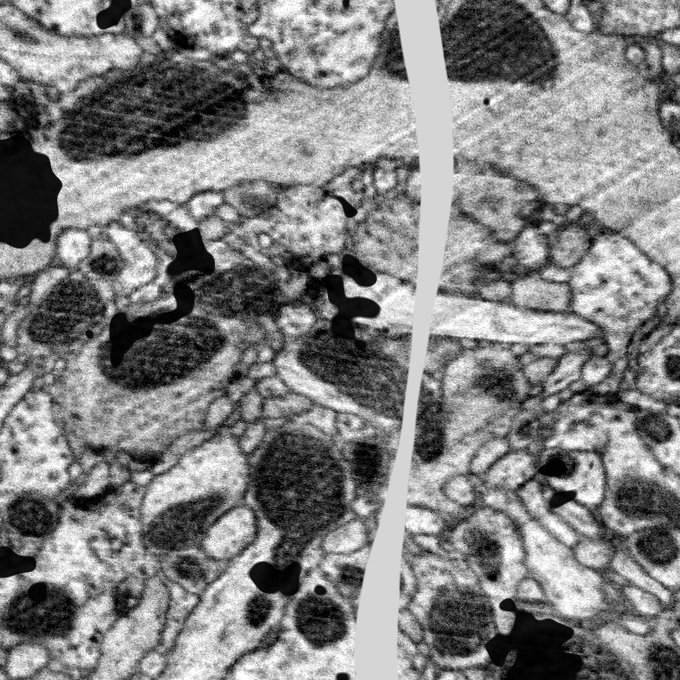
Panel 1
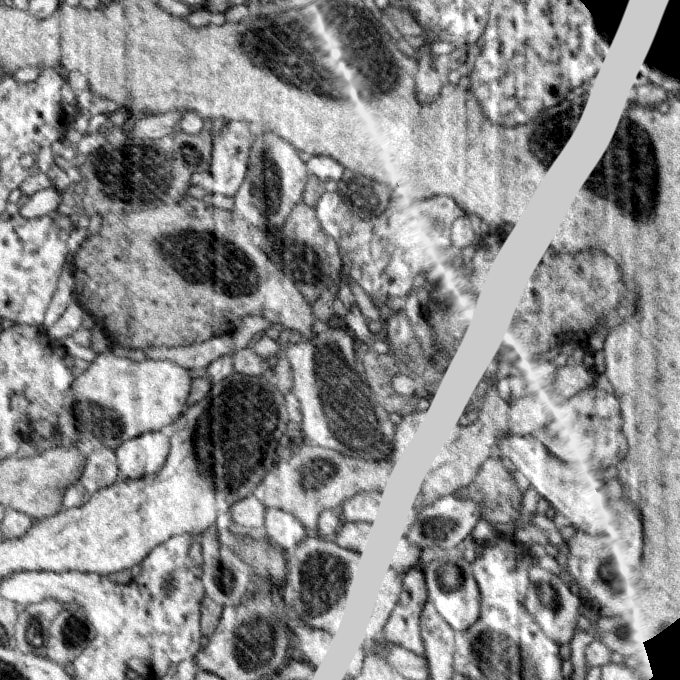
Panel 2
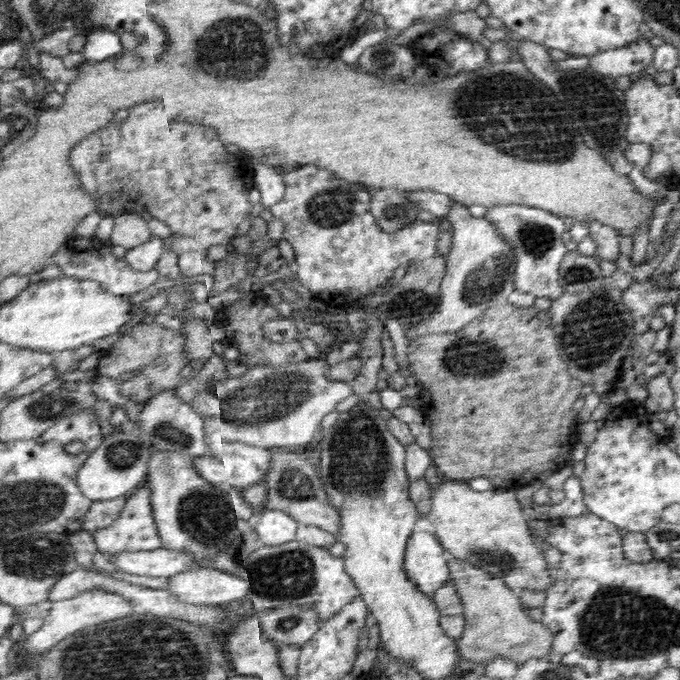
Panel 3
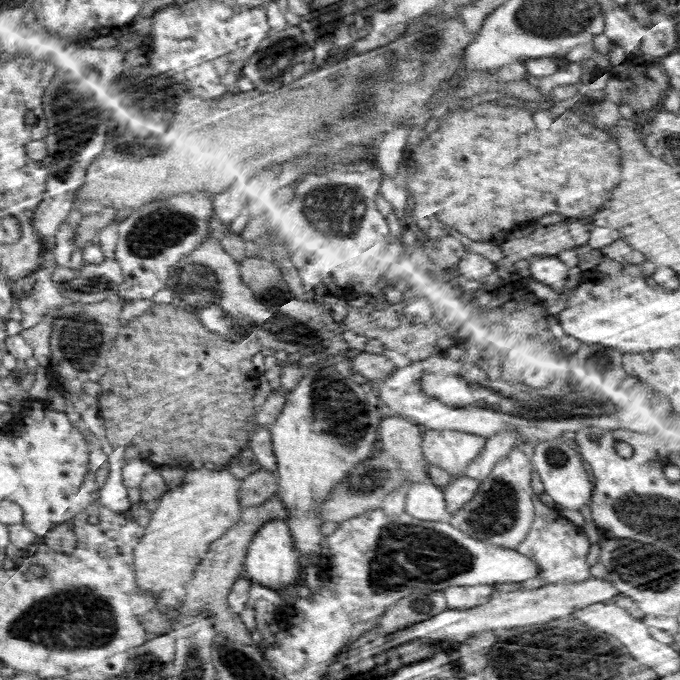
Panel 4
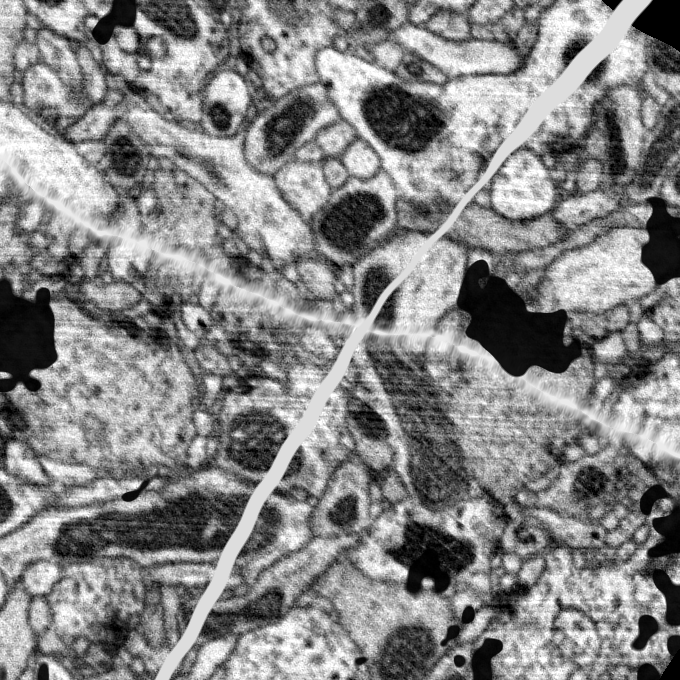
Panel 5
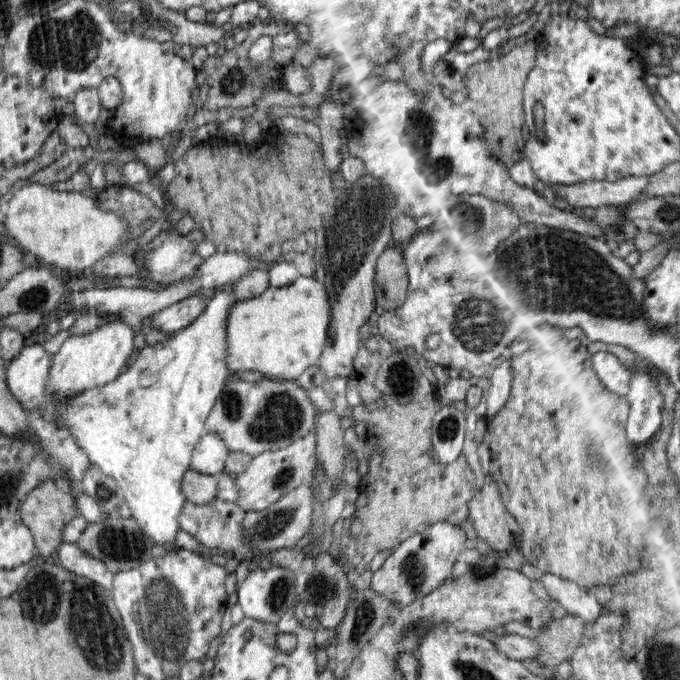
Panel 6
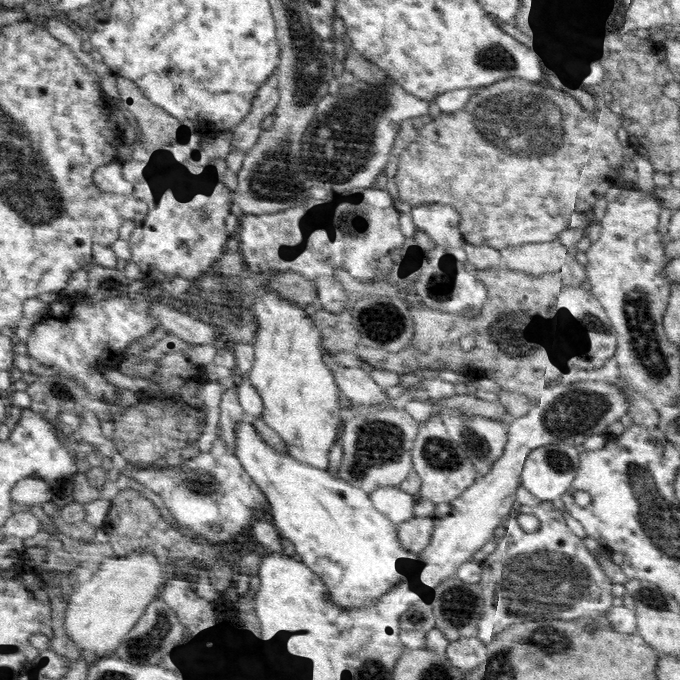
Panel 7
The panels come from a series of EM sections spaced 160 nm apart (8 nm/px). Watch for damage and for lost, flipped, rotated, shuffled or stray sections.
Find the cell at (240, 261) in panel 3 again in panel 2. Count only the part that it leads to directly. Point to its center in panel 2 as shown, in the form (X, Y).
(316, 479)

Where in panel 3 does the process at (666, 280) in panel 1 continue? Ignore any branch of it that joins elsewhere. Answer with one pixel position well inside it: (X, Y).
(91, 258)

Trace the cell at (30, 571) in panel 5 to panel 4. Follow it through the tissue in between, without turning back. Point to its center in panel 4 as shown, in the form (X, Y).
(389, 25)

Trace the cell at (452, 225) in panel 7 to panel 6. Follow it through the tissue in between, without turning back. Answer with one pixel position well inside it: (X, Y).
(499, 388)

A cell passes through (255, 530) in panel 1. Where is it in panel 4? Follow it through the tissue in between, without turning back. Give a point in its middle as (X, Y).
(272, 560)

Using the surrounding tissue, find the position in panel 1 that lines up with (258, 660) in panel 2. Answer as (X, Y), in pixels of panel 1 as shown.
(473, 640)

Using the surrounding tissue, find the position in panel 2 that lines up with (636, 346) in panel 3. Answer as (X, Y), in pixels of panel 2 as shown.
(85, 164)

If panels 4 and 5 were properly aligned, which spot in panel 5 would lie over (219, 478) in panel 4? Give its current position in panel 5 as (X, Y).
(530, 295)

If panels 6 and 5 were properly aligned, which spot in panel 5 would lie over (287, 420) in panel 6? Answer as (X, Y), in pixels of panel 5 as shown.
(331, 234)

